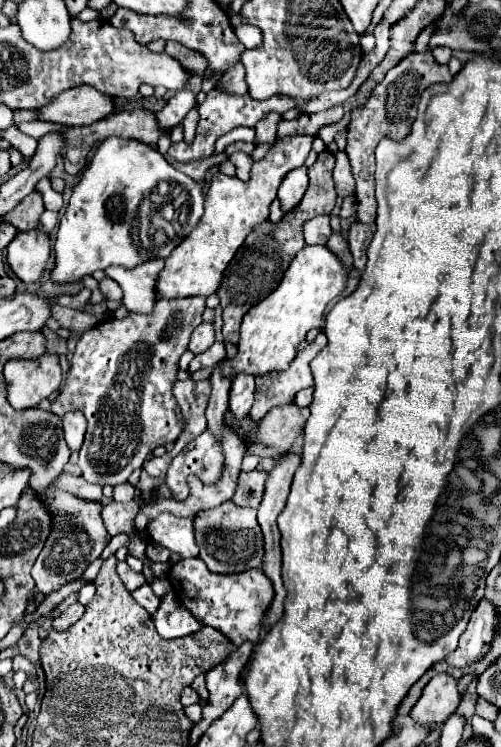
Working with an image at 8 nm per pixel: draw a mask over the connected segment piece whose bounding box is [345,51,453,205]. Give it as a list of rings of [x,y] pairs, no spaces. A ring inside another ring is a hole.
[[[431,51],[413,53],[393,67],[385,79],[373,89],[365,107],[351,111],[351,121],[347,127],[347,155],[351,161],[351,173],[357,181],[357,205],[377,205],[375,201],[375,179],[373,179],[373,153],[383,137],[401,141],[411,131],[411,123],[417,115],[417,105],[421,93],[433,83],[451,83],[453,75],[447,65],[435,63]]]

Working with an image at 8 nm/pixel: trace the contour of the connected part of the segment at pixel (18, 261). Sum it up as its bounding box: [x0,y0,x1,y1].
[7,231,51,283]

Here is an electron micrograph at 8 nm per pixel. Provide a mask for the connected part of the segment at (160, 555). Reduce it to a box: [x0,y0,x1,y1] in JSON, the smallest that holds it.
[147,543,171,563]

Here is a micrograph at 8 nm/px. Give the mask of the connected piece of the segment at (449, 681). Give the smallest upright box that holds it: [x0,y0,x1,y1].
[411,673,461,727]

